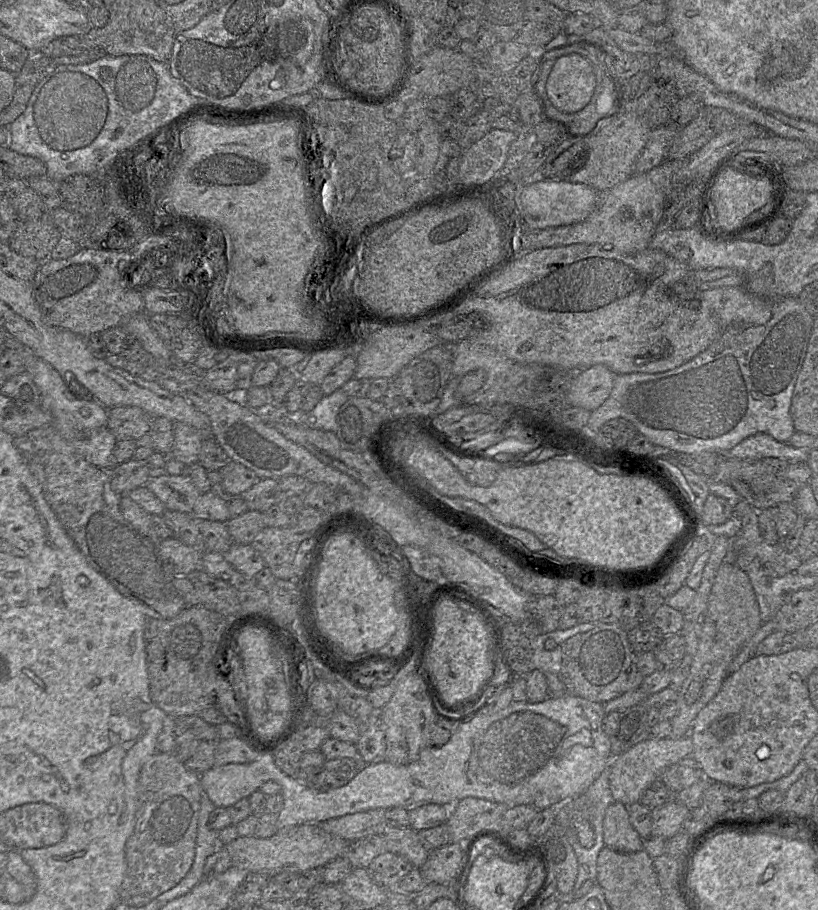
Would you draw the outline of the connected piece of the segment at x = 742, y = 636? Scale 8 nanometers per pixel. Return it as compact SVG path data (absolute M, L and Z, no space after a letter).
M733 561L723 562L716 572L709 594L699 644L692 657L689 675L677 694L678 710L670 719L672 725L670 738L690 737L692 722L697 714L718 693L728 675L731 661L761 625L759 607L749 577Z

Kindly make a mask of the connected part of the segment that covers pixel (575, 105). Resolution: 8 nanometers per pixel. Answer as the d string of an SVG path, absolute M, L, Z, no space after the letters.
M566 54L555 62L546 82L546 93L557 110L576 113L589 103L595 86L592 64L580 54Z

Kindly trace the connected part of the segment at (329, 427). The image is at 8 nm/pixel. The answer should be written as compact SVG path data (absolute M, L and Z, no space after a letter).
M340 388L330 395L323 396L311 411L300 410L299 413L292 415L296 421L309 428L336 432L338 411L348 398Z

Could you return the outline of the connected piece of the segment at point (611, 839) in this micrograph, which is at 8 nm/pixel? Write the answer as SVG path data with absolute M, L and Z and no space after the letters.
M613 801L606 809L603 819L604 844L619 852L642 850L642 838L633 828L627 806Z

